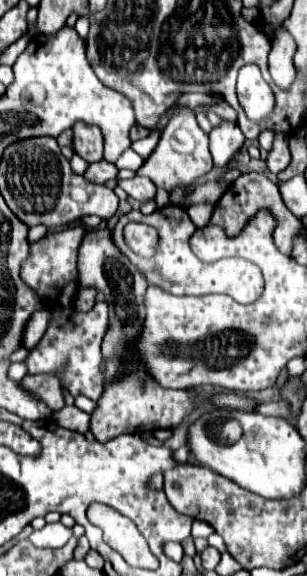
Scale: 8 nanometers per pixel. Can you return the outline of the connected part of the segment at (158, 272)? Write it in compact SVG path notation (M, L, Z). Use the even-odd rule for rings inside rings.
M167 205L151 215L141 215L139 211L129 211L127 215L119 217L117 225L111 229L111 239L115 241L115 245L121 249L121 253L125 255L137 269L141 269L145 273L145 279L149 285L157 285L165 291L169 291L171 295L209 295L209 293L225 293L229 297L233 297L239 303L253 303L255 299L259 299L259 295L263 293L263 277L261 271L245 259L221 259L217 263L201 263L189 249L189 239L195 231L195 225L191 223L189 215L185 213L183 207L179 205ZM129 221L141 221L147 225L157 227L159 231L159 253L153 259L143 259L137 257L129 251L129 247L123 241L123 227Z

